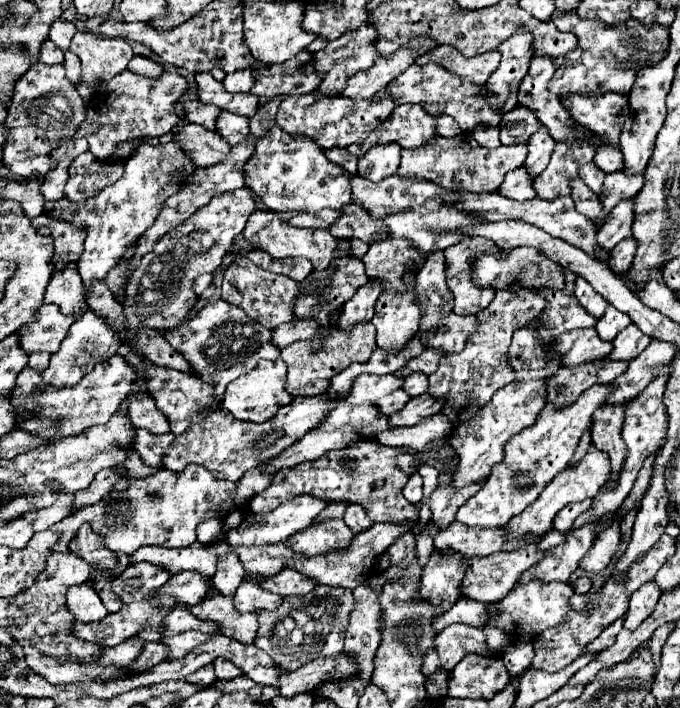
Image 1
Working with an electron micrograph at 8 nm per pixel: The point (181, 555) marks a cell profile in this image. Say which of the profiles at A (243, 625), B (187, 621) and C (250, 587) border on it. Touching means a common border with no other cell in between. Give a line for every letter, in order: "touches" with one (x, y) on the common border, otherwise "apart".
A: apart
B: apart
C: apart

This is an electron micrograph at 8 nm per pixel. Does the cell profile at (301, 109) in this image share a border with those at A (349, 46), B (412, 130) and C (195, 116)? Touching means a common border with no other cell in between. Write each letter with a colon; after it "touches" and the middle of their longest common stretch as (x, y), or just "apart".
A: touches (329, 92)
B: touches (373, 129)
C: apart

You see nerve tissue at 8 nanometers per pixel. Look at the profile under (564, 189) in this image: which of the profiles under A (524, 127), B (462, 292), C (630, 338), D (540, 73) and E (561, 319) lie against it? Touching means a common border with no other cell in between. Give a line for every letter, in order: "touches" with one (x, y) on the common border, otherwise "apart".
A: apart
B: apart
C: apart
D: touches (573, 139)
E: apart

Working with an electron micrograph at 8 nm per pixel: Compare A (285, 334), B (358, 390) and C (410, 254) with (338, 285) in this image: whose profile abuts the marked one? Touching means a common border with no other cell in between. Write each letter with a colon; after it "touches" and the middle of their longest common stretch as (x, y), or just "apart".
A: touches (309, 318)
B: apart
C: touches (365, 269)

